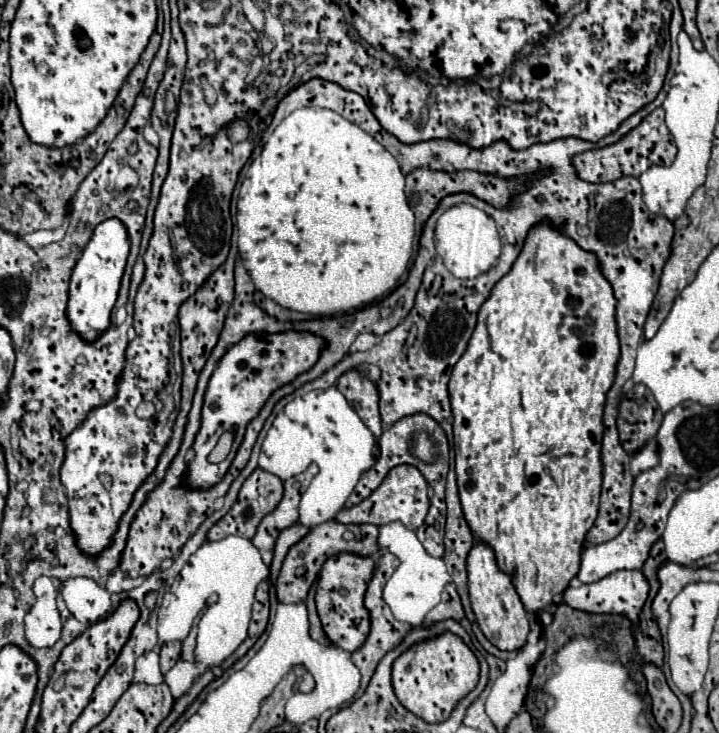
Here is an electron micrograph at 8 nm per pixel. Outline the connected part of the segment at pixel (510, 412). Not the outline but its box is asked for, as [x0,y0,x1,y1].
[449,218,619,614]

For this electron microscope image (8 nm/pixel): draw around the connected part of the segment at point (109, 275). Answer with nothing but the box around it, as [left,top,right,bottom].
[67,218,129,342]

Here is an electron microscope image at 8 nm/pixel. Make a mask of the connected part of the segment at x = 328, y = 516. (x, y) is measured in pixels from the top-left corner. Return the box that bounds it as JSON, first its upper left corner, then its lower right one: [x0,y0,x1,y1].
[261,386,375,528]

